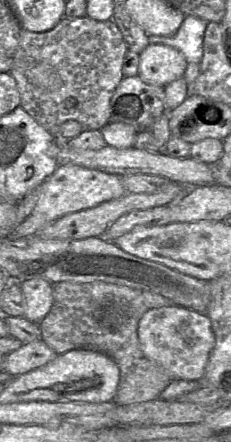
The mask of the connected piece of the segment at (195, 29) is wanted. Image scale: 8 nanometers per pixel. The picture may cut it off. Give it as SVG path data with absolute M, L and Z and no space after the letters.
M184 16L178 31L170 36L148 35L151 43L169 45L179 50L188 63L198 63L203 57L203 40L208 22L195 16Z

